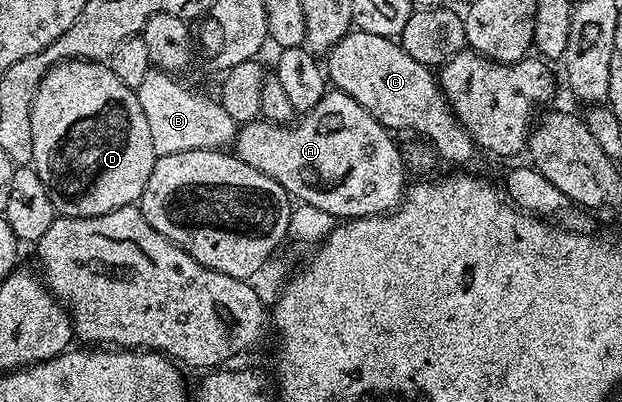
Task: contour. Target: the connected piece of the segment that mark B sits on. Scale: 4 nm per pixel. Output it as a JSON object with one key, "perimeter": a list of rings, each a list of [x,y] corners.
{"perimeter":[[[152,66],[144,76],[143,83],[135,90],[140,108],[147,117],[148,128],[151,129],[155,157],[227,147],[237,134],[238,123],[232,120],[217,99],[192,92],[173,78],[171,73]]]}

